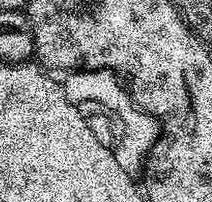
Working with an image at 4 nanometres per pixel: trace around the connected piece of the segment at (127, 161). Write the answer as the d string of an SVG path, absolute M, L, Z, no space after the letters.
M109 68L76 69L68 71L62 79L63 93L66 100L76 106L83 104L97 104L99 108L105 109L108 113L120 116L123 120L123 148L117 150L117 160L123 166L125 174L130 177L140 177L141 165L145 160L145 153L151 152L157 142L161 131L161 125L153 114L144 112L142 107L130 96L126 85L120 80L114 71Z

